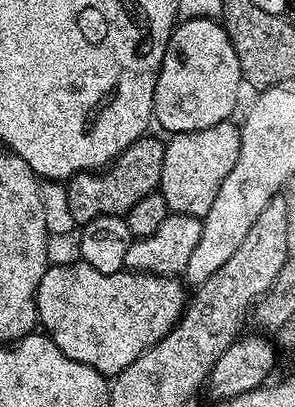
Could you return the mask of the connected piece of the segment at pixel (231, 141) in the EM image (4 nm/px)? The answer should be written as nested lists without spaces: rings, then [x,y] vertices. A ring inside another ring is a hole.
[[[226,120],[202,131],[173,133],[167,138],[158,192],[166,199],[171,212],[203,219],[210,211],[218,189],[238,161],[240,130],[232,124]]]

